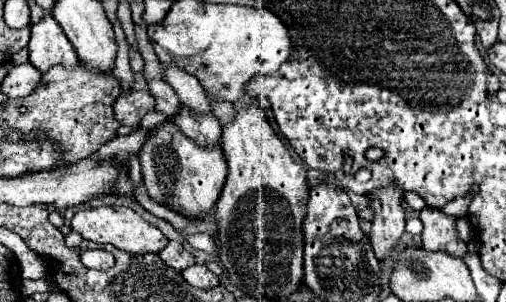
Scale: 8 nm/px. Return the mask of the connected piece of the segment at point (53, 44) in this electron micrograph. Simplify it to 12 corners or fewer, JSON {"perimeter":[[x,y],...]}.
{"perimeter":[[52,16],[32,26],[28,62],[40,72],[78,66],[70,40]]}

